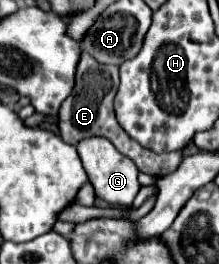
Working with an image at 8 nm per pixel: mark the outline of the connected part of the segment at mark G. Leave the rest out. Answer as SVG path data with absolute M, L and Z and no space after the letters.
M92 137L92 139L84 139L76 145L78 155L82 159L82 165L88 173L88 181L92 183L96 197L110 203L110 205L120 205L120 207L130 207L134 197L140 191L140 183L138 183L138 169L136 165L126 159L120 151L116 151L114 145L110 145L108 139L102 137Z

